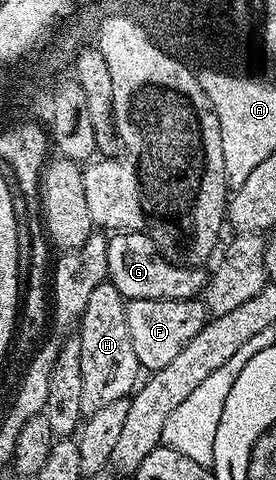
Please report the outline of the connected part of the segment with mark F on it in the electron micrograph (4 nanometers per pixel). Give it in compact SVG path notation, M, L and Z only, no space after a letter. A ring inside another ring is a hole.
M203 299L191 300L129 300L126 303L126 326L130 330L130 343L134 346L134 354L138 354L141 369L149 373L162 370L162 366L170 366L170 362L198 330L208 323L210 315Z

